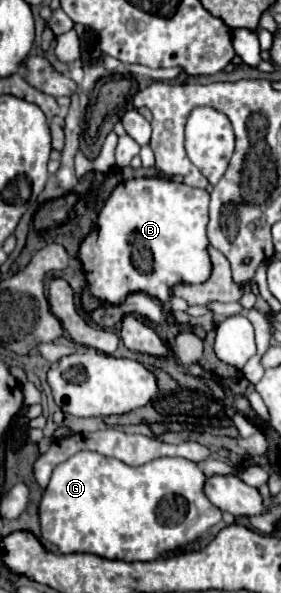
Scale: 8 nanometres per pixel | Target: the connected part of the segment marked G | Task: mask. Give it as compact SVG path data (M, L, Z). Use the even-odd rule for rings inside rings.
M92 451L76 453L54 469L50 483L44 489L38 511L42 537L54 543L62 553L92 553L104 559L150 561L160 557L164 551L196 541L204 531L222 519L222 511L208 501L204 483L206 475L198 463L182 457L158 457L144 465L132 467Z

